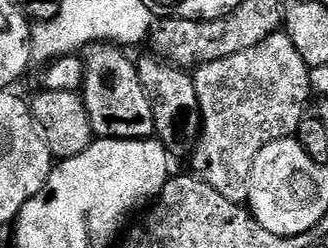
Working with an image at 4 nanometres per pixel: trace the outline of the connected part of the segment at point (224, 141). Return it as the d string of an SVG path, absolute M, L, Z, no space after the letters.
M284 32L267 36L267 40L255 44L255 48L235 52L235 56L196 67L193 84L201 105L201 133L192 147L192 173L215 188L215 192L219 192L219 196L226 200L238 204L248 203L249 177L255 164L255 156L259 156L259 152L267 144L278 142L280 138L294 137L301 122L307 117L305 109L309 106L309 98L311 99L309 72L310 66L304 62L296 51L295 44Z

